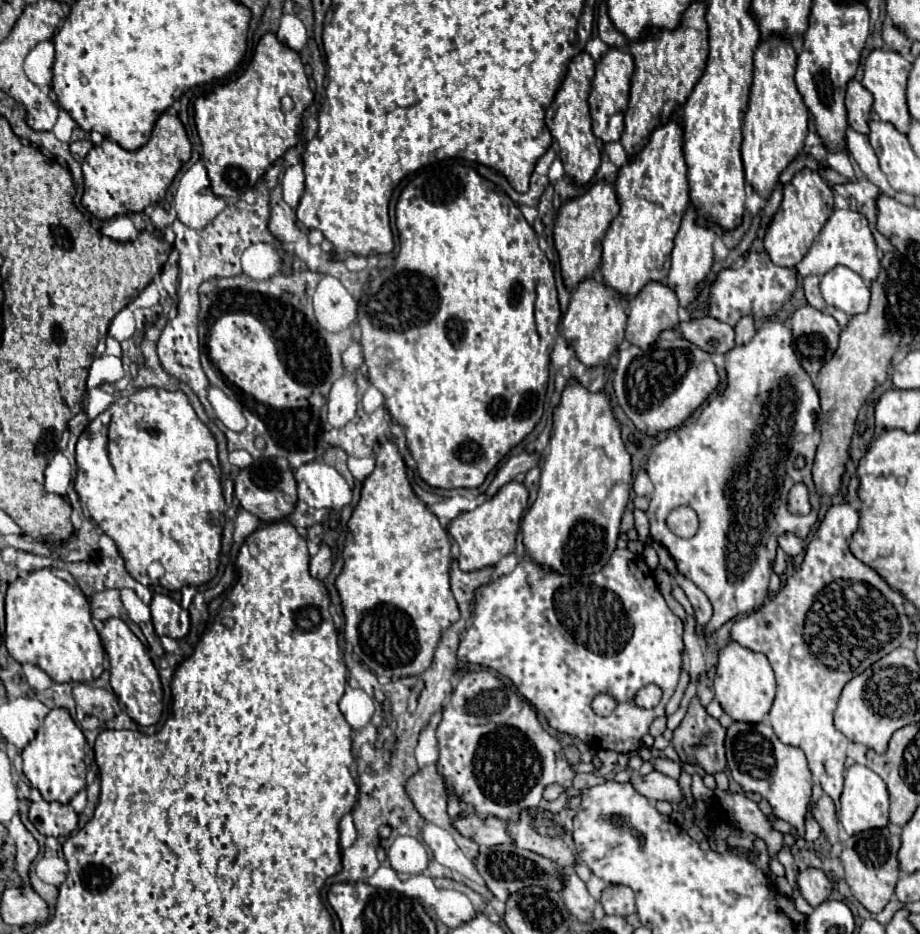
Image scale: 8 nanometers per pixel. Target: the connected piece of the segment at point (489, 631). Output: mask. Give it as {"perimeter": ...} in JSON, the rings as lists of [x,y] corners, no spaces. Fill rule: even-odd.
{"perimeter":[[[616,549],[602,571],[582,577],[560,575],[550,567],[532,563],[532,559],[522,559],[514,571],[474,591],[472,623],[460,639],[456,655],[460,663],[482,665],[508,677],[526,701],[546,717],[552,729],[582,739],[590,747],[624,753],[640,749],[650,723],[654,717],[664,715],[664,707],[676,691],[682,667],[680,653],[684,649],[682,629],[682,621],[666,605],[644,557],[630,549]],[[648,683],[656,683],[664,693],[662,707],[656,707],[656,713],[632,703],[632,695]],[[602,691],[614,695],[618,701],[618,707],[608,717],[594,715],[590,707],[594,695]]]}

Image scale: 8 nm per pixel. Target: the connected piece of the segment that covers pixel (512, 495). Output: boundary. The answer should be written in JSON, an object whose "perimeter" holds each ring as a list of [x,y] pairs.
{"perimeter":[[[510,481],[506,483],[496,497],[484,501],[474,511],[458,515],[450,523],[450,535],[460,547],[458,565],[462,571],[476,571],[482,567],[496,565],[504,555],[512,553],[516,547],[516,533],[520,527],[520,517],[528,507],[528,489],[524,483]]]}

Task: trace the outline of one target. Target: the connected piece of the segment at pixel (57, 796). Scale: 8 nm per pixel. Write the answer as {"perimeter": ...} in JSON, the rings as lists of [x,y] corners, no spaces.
{"perimeter":[[[52,709],[38,735],[22,751],[24,775],[32,787],[40,791],[44,801],[68,803],[78,791],[86,787],[86,765],[84,765],[84,745],[86,737],[82,729],[72,721],[66,709]]]}

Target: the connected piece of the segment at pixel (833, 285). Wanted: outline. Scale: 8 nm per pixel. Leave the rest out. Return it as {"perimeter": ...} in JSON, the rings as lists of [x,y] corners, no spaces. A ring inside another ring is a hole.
{"perimeter":[[[834,267],[820,281],[822,297],[828,305],[842,309],[846,315],[868,311],[870,289],[858,273],[848,267]]]}

